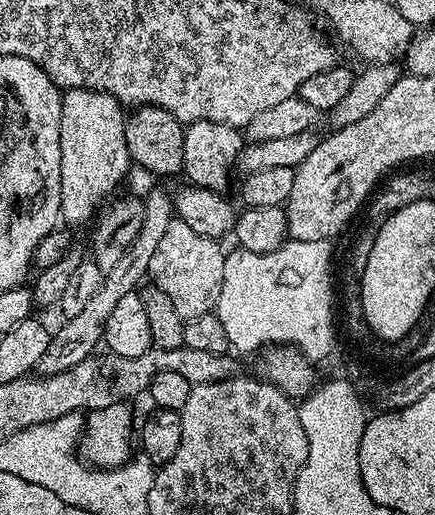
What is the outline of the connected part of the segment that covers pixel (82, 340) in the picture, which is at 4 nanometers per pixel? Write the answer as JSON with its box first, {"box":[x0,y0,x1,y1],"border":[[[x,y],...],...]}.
{"box":[35,188,174,375],"border":[[[157,188],[145,195],[142,228],[139,229],[138,236],[135,237],[130,248],[126,250],[121,260],[118,260],[117,265],[105,273],[103,284],[99,286],[98,292],[86,304],[79,307],[72,318],[68,319],[57,331],[53,331],[45,355],[38,360],[36,365],[35,371],[39,375],[56,375],[58,372],[68,371],[76,364],[80,364],[82,360],[91,357],[103,341],[106,322],[116,303],[125,294],[135,291],[141,285],[140,279],[142,281],[145,279],[150,259],[154,256],[154,251],[158,248],[158,243],[162,240],[166,228],[174,220],[173,201],[162,190]]]}

